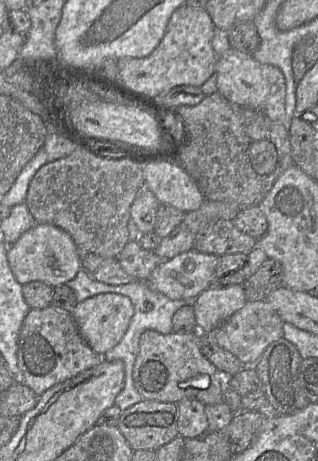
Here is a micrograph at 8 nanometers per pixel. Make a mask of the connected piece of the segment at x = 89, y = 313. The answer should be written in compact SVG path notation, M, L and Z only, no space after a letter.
M104 293L78 302L71 315L86 343L94 352L103 356L123 337L134 315L134 306L131 299L125 295Z

